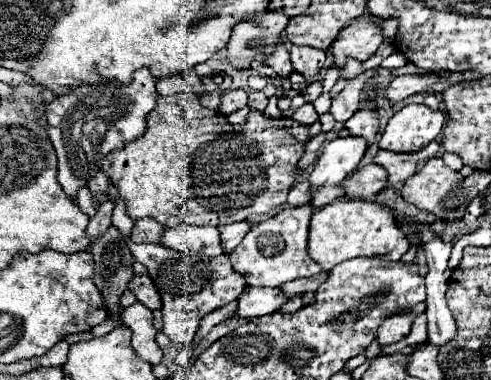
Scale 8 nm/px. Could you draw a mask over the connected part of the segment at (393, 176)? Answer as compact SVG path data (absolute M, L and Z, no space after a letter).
M439 141L429 143L425 149L413 153L413 155L407 155L407 153L389 153L389 151L383 151L381 149L373 157L373 163L375 165L381 165L387 171L387 181L391 185L397 185L397 183L407 181L415 173L417 165L421 165L427 159L435 157L439 153L439 149L441 149Z

